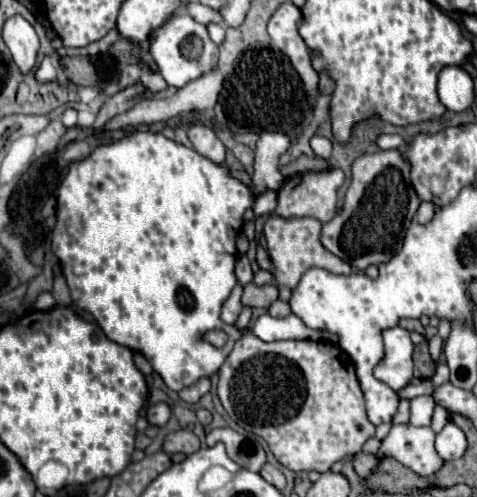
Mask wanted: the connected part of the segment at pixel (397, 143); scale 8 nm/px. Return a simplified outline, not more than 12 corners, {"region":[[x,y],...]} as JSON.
{"region":[[380,134],[376,146],[392,150],[406,146],[406,140],[398,134]]}

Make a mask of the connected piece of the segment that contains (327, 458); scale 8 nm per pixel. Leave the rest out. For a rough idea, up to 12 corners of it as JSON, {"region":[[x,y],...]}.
{"region":[[244,332],[218,398],[294,472],[328,472],[376,426],[324,340]]}

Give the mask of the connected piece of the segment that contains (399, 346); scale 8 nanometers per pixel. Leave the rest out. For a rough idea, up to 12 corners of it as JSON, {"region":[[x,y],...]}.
{"region":[[408,330],[384,332],[384,360],[374,376],[392,390],[412,378]]}

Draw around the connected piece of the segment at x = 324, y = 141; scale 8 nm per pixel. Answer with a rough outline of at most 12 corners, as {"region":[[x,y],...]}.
{"region":[[312,136],[312,152],[320,158],[330,158],[330,138]]}

